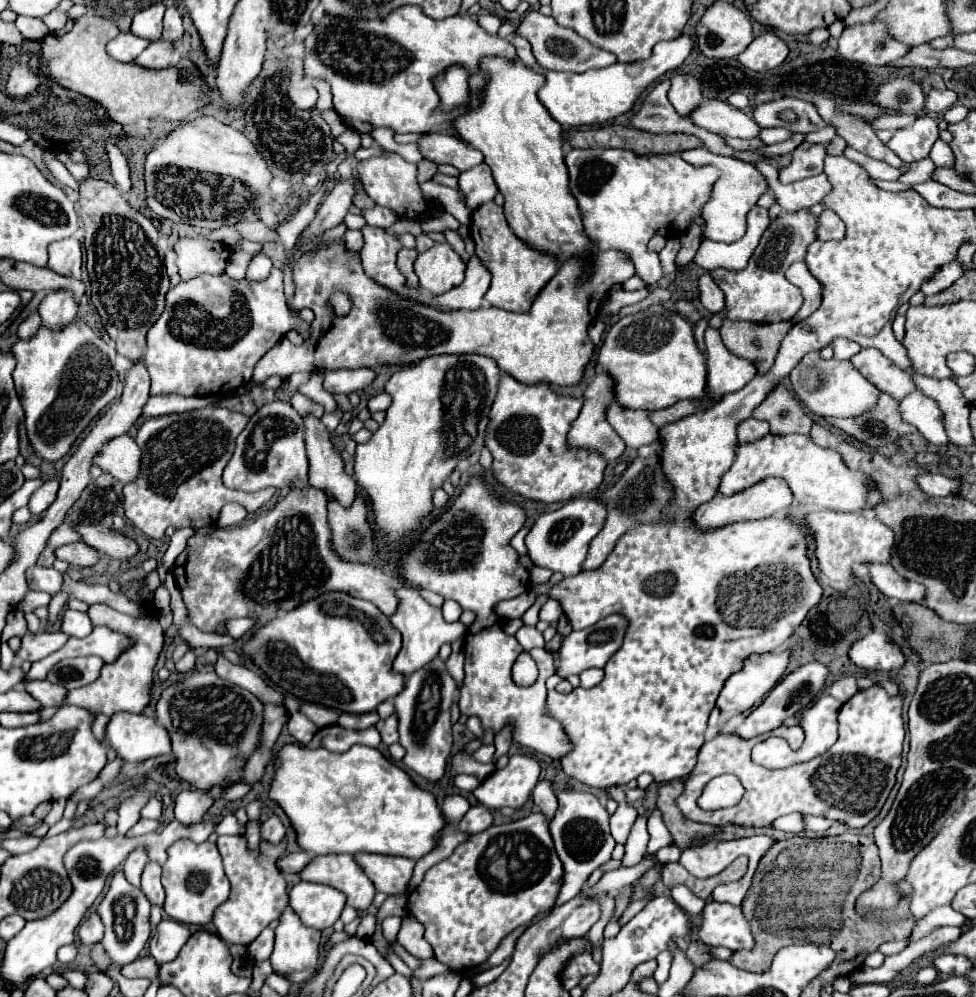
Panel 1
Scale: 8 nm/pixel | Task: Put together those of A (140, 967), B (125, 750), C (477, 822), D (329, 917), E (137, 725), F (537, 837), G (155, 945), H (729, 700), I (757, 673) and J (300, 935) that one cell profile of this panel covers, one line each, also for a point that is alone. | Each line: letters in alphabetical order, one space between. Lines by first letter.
A
B E
C
D
F
G
H I
J

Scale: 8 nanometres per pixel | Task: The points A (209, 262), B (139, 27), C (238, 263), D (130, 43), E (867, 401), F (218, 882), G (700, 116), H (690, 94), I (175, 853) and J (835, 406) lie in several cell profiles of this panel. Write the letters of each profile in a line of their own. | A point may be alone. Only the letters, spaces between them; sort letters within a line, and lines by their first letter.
A
B
C
D
E J
F I
G
H

